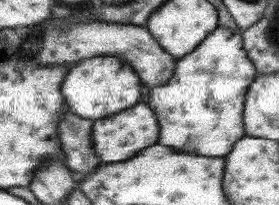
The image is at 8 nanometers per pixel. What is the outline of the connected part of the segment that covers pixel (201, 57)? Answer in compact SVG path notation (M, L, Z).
M220 25L194 52L178 59L175 76L167 85L149 88L147 105L159 113L159 125L163 125L163 137L159 137L159 143L177 153L227 155L233 149L233 143L246 136L243 115L247 92L256 74L241 31Z

